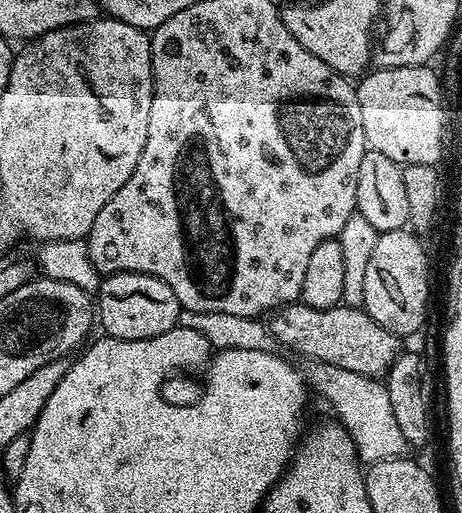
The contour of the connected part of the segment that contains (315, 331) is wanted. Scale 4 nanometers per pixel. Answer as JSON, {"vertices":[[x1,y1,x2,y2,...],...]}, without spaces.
{"vertices":[[300,302,284,304,268,317,267,325,270,334,282,349,290,348,291,351,306,356,306,361,339,366,360,376,384,377,399,355,399,347,397,348,399,337,394,332,388,332,383,326,379,326,379,322,372,320,361,306,312,308]]}

